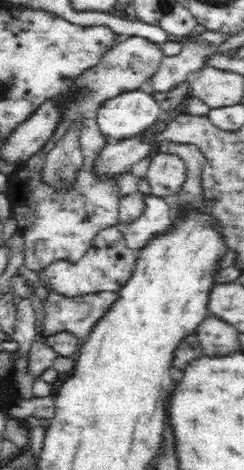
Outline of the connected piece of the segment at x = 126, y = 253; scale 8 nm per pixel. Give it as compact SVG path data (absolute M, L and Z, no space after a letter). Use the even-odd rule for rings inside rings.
M118 224L105 228L98 232L93 238L92 247L76 262L58 261L38 271L42 286L46 289L54 288L59 294L66 296L118 292L126 284L127 278L130 278L136 258L136 250L127 246L119 232Z

